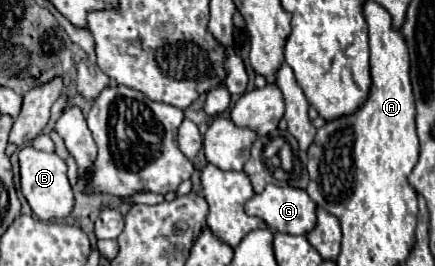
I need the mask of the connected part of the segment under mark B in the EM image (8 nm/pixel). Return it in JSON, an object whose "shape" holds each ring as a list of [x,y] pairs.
{"shape":[[[24,147],[18,153],[18,161],[20,161],[20,187],[22,187],[22,195],[26,197],[28,205],[32,207],[34,215],[42,221],[48,219],[62,219],[72,211],[74,205],[74,195],[72,195],[72,187],[66,179],[66,163],[56,155],[56,153],[46,153],[46,151],[38,151],[34,147]]]}

